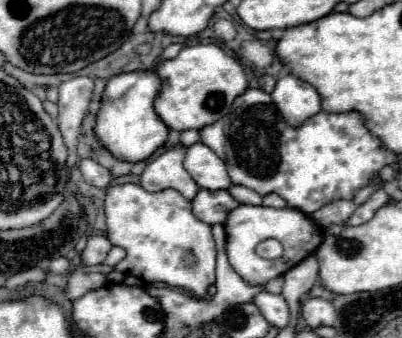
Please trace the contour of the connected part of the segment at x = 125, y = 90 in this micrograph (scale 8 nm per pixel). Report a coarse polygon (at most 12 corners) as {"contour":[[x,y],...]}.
{"contour":[[154,71],[106,83],[94,135],[116,159],[144,161],[168,137]]}

